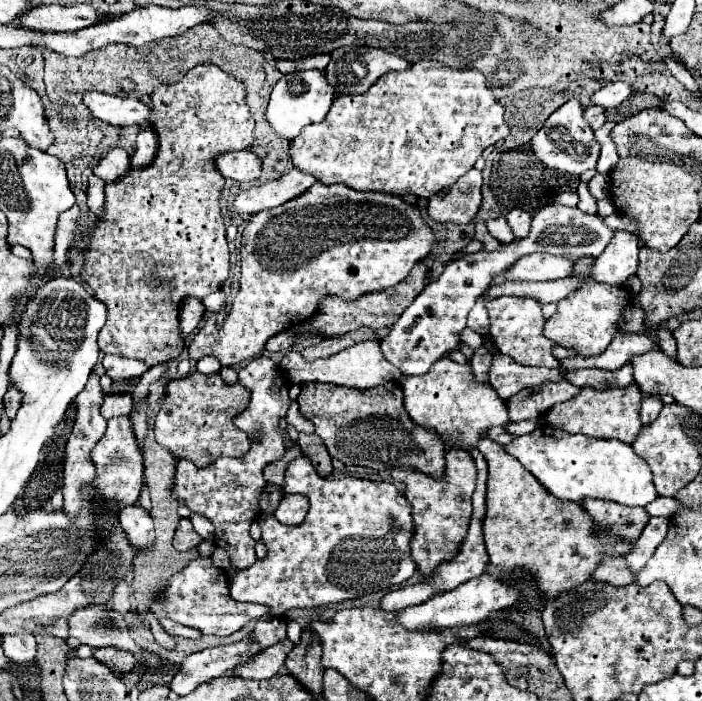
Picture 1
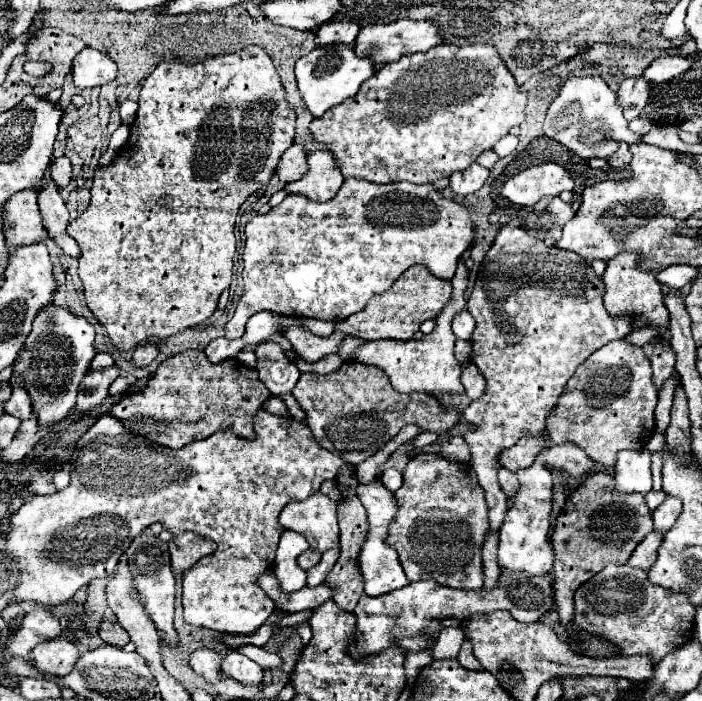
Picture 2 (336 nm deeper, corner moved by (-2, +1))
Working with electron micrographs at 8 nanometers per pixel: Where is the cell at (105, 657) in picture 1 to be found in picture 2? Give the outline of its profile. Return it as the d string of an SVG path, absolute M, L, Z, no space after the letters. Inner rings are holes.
M108 610L108 616L102 620L100 624L100 638L106 642L106 644L112 644L112 646L118 646L122 648L130 638L128 638L128 632L118 624L116 616Z

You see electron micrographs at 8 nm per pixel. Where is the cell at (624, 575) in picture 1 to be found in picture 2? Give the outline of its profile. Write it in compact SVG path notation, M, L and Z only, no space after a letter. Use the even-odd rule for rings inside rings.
M650 532L650 534L636 546L636 550L632 552L628 564L630 564L630 566L636 566L636 568L644 568L644 570L652 568L652 564L656 562L656 556L658 556L658 546L662 544L662 540L664 540L664 534L660 534L660 532Z

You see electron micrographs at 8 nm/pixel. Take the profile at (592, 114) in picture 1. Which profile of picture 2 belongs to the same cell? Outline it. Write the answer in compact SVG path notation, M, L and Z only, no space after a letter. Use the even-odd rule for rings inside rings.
M644 74L624 78L618 90L618 102L624 108L624 118L634 120L640 116L650 98L650 82Z

